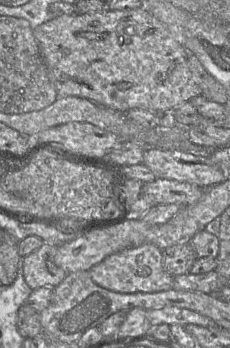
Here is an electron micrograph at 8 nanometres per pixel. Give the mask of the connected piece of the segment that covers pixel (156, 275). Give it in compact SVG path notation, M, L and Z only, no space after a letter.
M152 243L128 248L114 253L90 270L92 280L100 287L118 293L155 293L172 289L174 277L168 274L163 265L163 251Z

